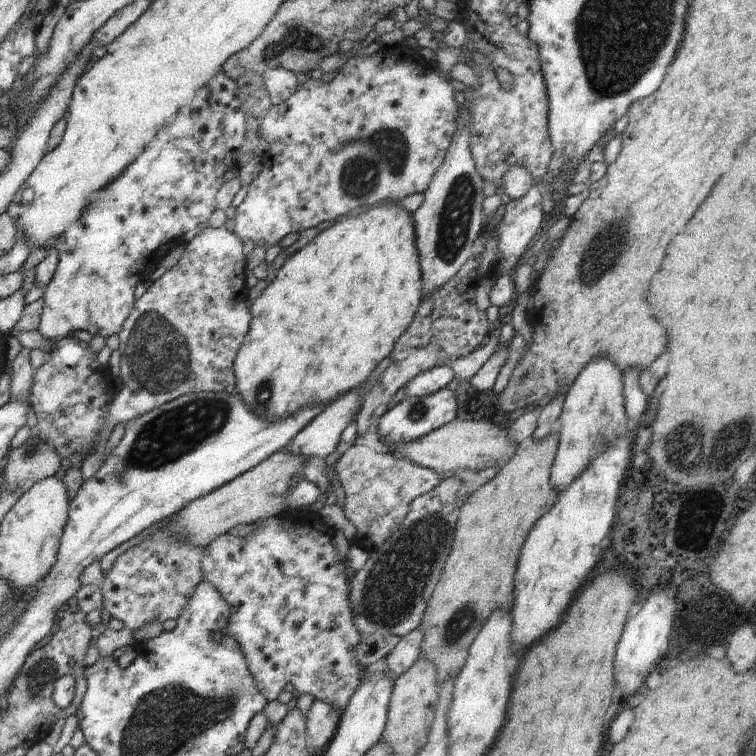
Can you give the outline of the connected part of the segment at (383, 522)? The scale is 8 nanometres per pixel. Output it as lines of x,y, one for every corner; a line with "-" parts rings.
352,445
336,462
335,474
344,488
344,514
354,526
355,544
368,553
376,549
400,528
408,514
409,504
420,495
430,492
440,484
437,472
414,464
398,454
378,453
365,445

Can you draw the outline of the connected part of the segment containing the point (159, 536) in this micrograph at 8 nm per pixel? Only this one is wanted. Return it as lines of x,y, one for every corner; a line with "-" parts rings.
170,526
152,532
139,544
129,548
114,561
100,587
103,609
118,618
131,632
150,622
178,620
194,588
202,582
202,556
206,546
192,546
172,536

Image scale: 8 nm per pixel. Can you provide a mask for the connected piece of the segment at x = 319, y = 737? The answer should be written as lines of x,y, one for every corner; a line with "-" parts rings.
315,700
306,716
307,746
313,748
326,746
336,732
341,712
326,702

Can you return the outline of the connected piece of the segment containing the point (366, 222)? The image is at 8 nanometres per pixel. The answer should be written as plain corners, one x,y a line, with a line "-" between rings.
394,202
366,207
366,210
363,208
360,214
350,214
350,216
338,220
331,228
322,230
301,250
298,248
294,254
285,260
274,280
266,286
262,294
249,308
252,320
250,320
244,342
234,359
235,392
240,395
243,403
246,404
246,408
250,408
250,412
254,416
258,416
260,420
272,422
272,420
278,420
278,418
284,420
284,418
292,416
294,412
298,412
304,406
316,406
316,404
318,406
328,406
339,396
364,384
372,371
380,364
380,361
389,356
394,344
396,344
396,340
408,330
408,326
413,321
414,315
423,299
422,271
418,247
415,243
416,235
412,216
413,213
400,208

